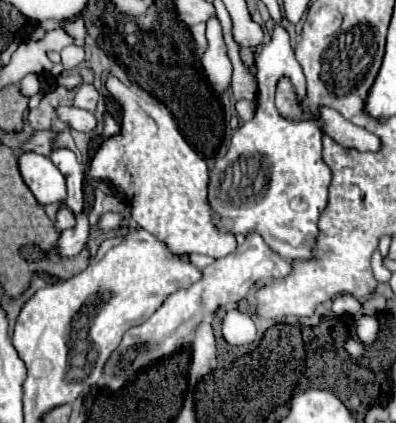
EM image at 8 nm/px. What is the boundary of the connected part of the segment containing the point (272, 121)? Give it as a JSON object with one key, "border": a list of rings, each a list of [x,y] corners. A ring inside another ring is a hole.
{"border":[[[283,27],[273,29],[271,41],[261,45],[255,61],[259,83],[257,111],[251,121],[243,123],[245,129],[237,129],[227,155],[217,159],[209,183],[209,203],[215,209],[215,223],[221,231],[233,235],[257,231],[285,259],[311,261],[315,259],[317,219],[327,205],[327,189],[333,181],[333,173],[321,157],[321,129],[313,121],[291,123],[275,109],[275,85],[281,75],[293,81],[299,99],[305,97],[305,77]],[[227,161],[235,163],[225,171],[223,181],[219,181],[219,173],[223,173]]]}

